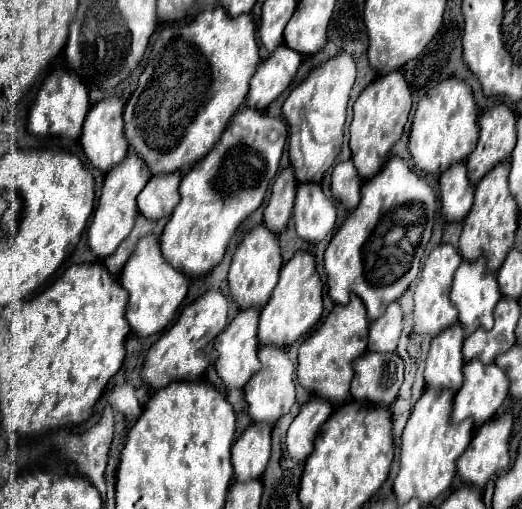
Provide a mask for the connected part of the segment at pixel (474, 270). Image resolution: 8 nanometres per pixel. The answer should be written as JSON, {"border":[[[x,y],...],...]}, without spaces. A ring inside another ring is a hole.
{"border":[[[485,260],[477,262],[461,262],[453,276],[453,286],[451,286],[451,302],[459,310],[459,324],[463,326],[465,334],[473,334],[477,328],[489,330],[493,328],[493,308],[501,300],[501,292],[497,292],[497,278],[495,274],[489,274],[485,270]]]}

